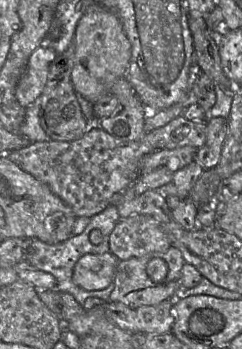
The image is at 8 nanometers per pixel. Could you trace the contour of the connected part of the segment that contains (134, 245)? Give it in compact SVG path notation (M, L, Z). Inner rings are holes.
M148 215L120 219L109 236L110 253L119 261L165 252L170 247L171 243L158 221Z

